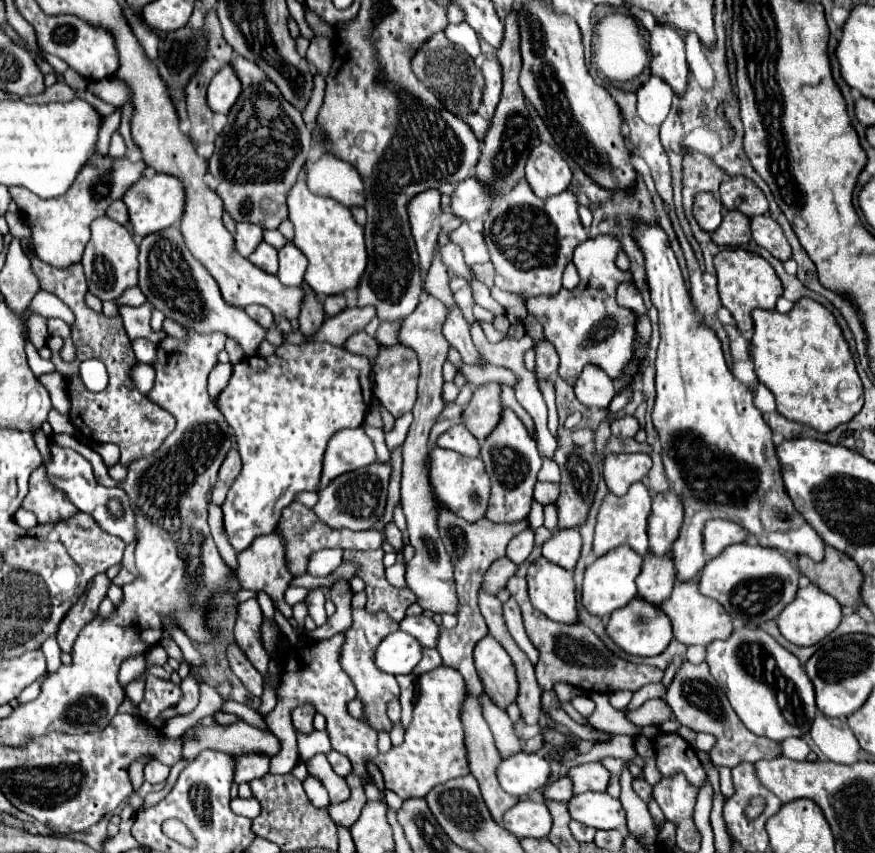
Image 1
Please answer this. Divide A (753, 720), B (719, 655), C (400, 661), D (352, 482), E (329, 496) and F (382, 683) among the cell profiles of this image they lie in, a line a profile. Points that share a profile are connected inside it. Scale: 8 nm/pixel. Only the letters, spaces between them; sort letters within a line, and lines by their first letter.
A B
C
D E
F

